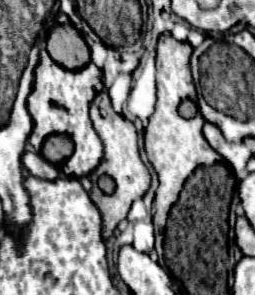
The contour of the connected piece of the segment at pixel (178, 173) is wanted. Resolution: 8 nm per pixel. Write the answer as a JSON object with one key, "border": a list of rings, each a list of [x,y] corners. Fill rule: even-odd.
{"border":[[[163,34],[159,38],[159,44],[157,44],[157,106],[145,128],[145,152],[159,176],[159,188],[155,192],[155,202],[153,202],[153,206],[155,206],[153,226],[155,227],[155,251],[158,255],[158,263],[163,268],[166,266],[163,248],[165,222],[167,222],[167,214],[169,214],[171,206],[177,202],[183,182],[189,178],[189,174],[197,166],[225,164],[222,156],[219,156],[203,138],[203,132],[201,132],[203,124],[205,124],[203,116],[197,114],[195,120],[185,120],[177,114],[177,106],[183,98],[197,100],[195,84],[193,84],[191,68],[189,68],[191,52],[193,52],[193,46],[189,42],[179,42],[171,34]]]}

